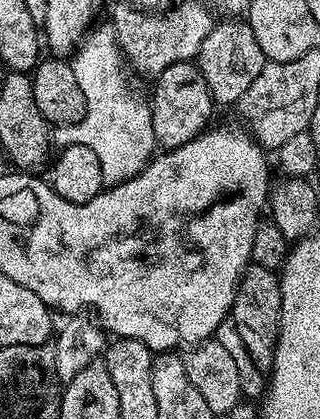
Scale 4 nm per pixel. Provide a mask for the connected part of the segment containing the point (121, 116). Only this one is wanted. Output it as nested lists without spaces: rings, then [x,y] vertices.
[[[111,25],[100,26],[93,26],[89,30],[84,36],[84,42],[76,48],[70,59],[74,77],[78,77],[78,89],[82,89],[82,97],[86,97],[86,113],[76,123],[57,126],[51,132],[51,136],[53,144],[60,149],[72,145],[86,145],[87,148],[94,149],[101,162],[105,184],[111,185],[137,175],[157,154],[158,144],[154,137],[152,108],[149,100],[145,96],[143,99],[128,80],[129,68],[126,66],[124,55],[120,52],[120,44],[116,42],[116,30]]]

